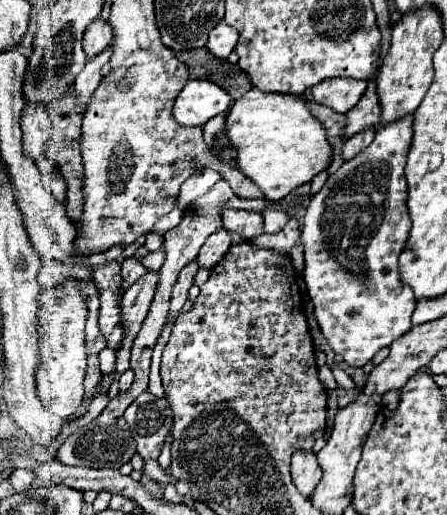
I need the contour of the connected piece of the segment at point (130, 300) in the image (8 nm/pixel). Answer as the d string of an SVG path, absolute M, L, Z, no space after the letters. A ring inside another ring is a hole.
M147 272L123 294L123 300L121 300L123 342L121 342L121 348L117 350L117 356L115 356L115 372L101 374L93 392L83 400L87 406L93 402L93 398L97 396L97 392L101 388L105 388L105 390L111 388L115 378L119 378L129 368L129 350L131 350L131 344L133 344L137 332L141 330L141 324L143 324L147 312L149 312L149 304L155 294L155 286L157 286L157 272Z

